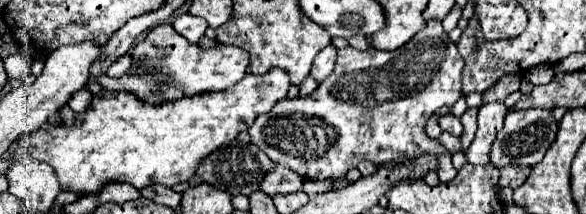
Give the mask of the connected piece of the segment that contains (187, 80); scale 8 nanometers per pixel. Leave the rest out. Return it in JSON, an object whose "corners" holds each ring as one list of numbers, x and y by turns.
{"corners":[[161,24,153,28,145,36,145,40,141,40,133,48,131,56,135,58,135,70,129,70,127,76,153,76,157,84,163,84,163,86,147,86,147,96,141,100,149,104,175,102,185,96,227,90,245,76,249,66,249,54,243,48,217,42,215,48,203,50,201,46,191,44,181,34,177,34,171,24]]}

